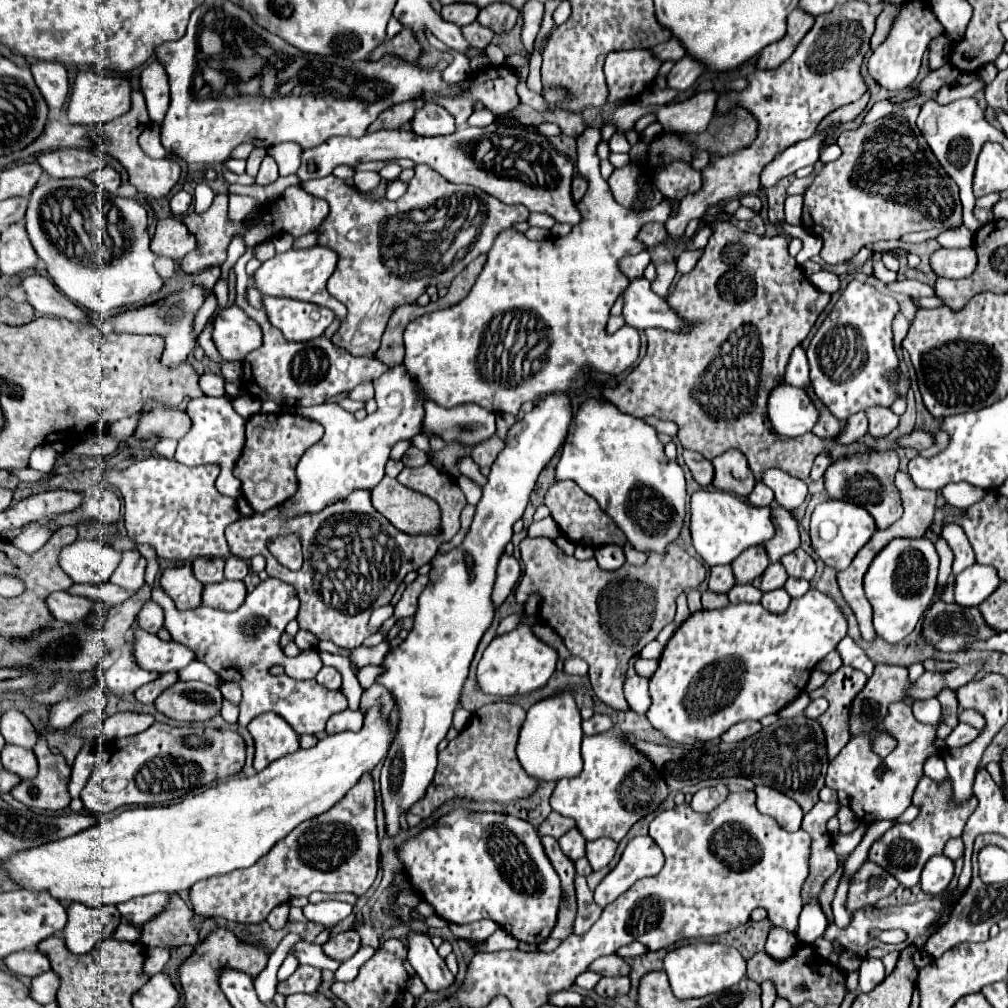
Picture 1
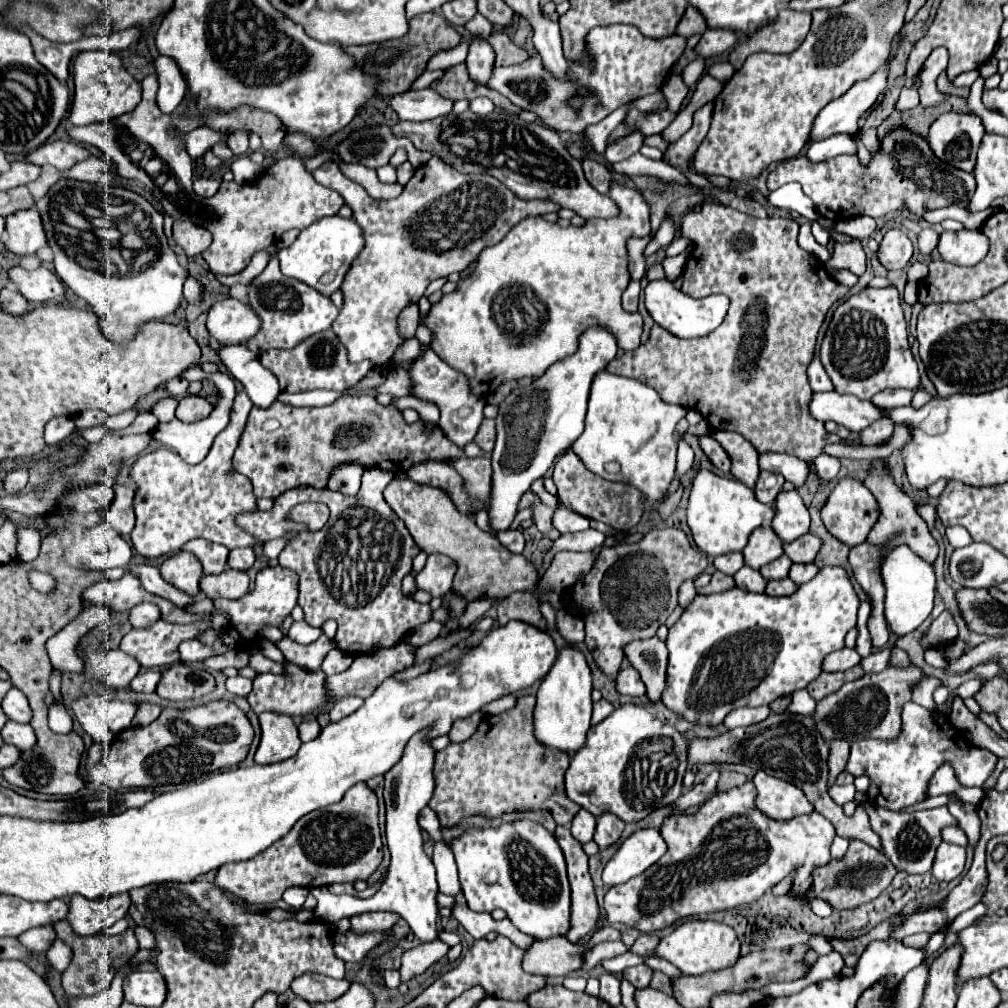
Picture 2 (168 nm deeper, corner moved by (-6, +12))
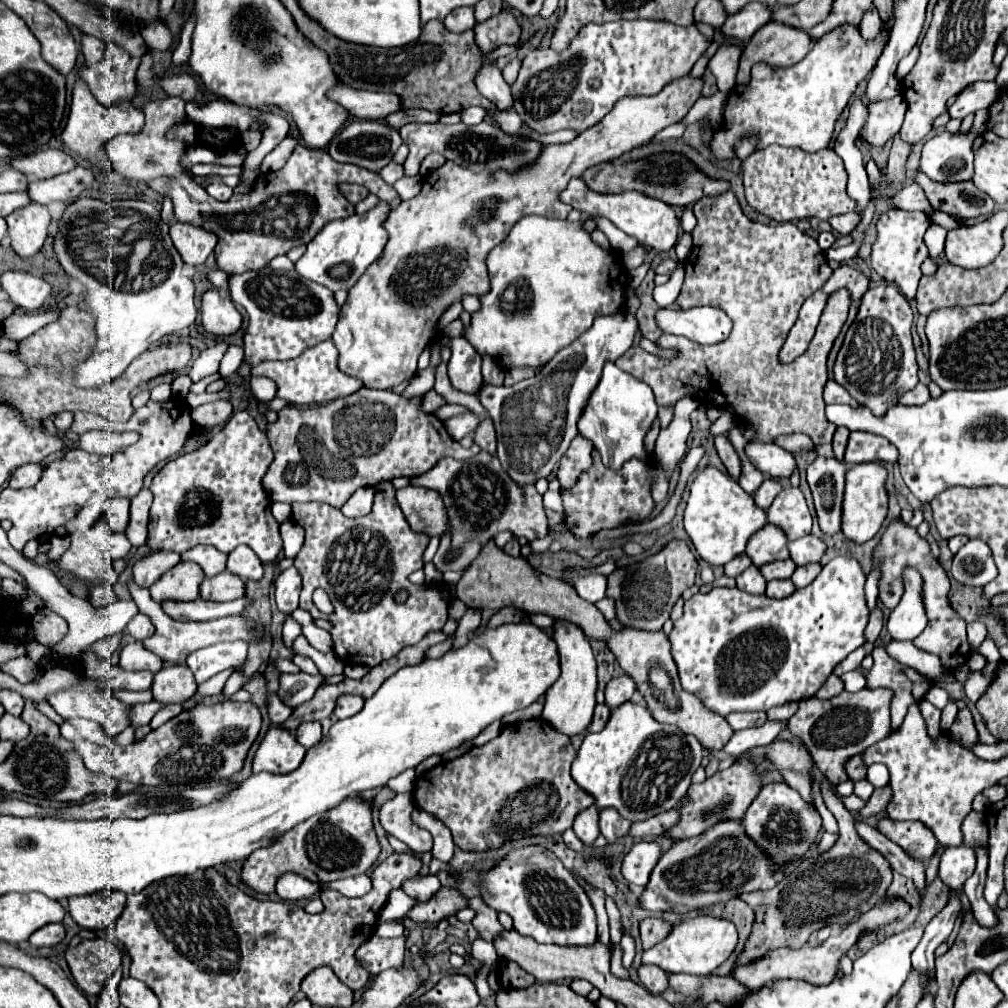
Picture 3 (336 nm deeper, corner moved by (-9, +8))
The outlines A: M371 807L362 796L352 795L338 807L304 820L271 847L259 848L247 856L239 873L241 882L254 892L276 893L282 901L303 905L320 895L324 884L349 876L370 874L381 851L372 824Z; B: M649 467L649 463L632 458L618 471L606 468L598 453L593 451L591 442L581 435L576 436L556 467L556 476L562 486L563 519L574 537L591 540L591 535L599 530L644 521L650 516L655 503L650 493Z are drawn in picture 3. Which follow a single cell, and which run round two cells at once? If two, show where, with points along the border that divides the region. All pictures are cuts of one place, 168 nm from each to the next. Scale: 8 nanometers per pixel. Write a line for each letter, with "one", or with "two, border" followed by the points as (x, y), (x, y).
A: two, border (321, 887), (317, 883), (313, 883), (300, 875), (288, 871), (276, 882), (276, 892)
B: two, border (592, 450), (591, 466), (577, 478), (577, 481), (571, 487), (562, 489)

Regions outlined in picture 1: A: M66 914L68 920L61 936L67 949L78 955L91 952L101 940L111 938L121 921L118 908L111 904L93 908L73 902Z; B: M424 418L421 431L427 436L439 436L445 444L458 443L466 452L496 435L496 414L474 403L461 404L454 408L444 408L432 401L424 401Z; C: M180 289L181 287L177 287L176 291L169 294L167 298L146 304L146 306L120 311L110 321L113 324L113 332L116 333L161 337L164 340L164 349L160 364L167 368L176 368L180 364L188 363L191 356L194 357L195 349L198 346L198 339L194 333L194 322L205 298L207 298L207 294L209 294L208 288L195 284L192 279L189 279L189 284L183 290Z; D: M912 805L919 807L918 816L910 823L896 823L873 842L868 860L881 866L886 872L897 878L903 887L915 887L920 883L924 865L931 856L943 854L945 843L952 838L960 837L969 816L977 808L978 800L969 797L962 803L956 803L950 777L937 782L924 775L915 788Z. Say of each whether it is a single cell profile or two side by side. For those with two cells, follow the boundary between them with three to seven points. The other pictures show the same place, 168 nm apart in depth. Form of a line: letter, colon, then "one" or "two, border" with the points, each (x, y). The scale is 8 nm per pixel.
A: one
B: one
C: one
D: one

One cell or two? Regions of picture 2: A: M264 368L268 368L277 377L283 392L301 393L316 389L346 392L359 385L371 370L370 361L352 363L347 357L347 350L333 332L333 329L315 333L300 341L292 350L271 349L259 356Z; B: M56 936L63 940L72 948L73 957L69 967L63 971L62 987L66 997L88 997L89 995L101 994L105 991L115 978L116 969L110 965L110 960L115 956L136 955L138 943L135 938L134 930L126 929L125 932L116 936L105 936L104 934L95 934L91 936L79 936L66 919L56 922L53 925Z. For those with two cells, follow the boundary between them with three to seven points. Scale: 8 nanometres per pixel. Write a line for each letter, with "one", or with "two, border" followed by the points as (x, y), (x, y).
A: one
B: one

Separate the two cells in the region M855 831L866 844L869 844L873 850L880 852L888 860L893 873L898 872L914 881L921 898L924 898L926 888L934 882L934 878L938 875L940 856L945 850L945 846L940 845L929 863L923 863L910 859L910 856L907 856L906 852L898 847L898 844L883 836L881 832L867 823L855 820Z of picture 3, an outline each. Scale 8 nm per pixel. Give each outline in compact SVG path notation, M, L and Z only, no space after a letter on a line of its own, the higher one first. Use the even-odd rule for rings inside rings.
M855 820L855 831L866 844L888 860L893 873L898 872L914 881L918 890L925 888L925 863L910 859L910 856L907 856L906 852L898 847L898 844L883 836L881 832L867 823Z
M940 845L937 848L937 852L935 855L932 856L929 863L925 863L925 888L919 890L921 898L924 898L926 894L926 888L934 882L934 878L938 875L939 863L940 863L940 856L942 855L943 850L945 850L945 846Z

